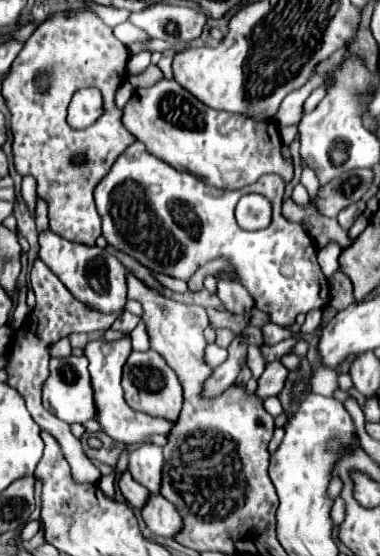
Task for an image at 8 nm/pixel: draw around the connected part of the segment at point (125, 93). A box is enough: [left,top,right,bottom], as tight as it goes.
[116,81,134,110]

